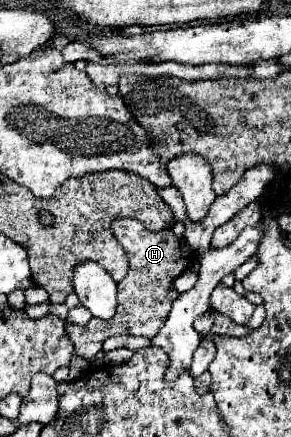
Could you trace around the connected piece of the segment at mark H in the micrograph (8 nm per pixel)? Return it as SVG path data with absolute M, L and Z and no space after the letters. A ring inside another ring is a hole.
M117 218L112 221L112 233L116 241L122 245L128 257L128 273L118 283L118 309L110 321L90 319L86 327L76 327L72 323L66 325L66 333L76 347L76 355L84 359L92 359L94 351L100 351L100 343L114 335L142 335L154 337L158 333L166 313L170 311L170 301L178 297L176 291L170 289L172 279L182 275L196 259L190 257L190 249L180 237L174 237L172 229L166 231L150 231L142 223L130 218Z

